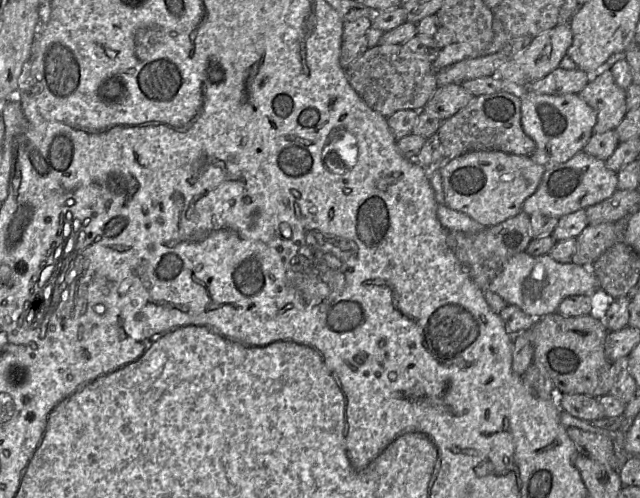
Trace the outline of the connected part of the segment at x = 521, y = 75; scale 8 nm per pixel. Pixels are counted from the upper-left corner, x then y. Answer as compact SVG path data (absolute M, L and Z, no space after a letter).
M558 24L534 37L523 54L505 61L492 77L528 86L558 68L571 44L571 25Z

